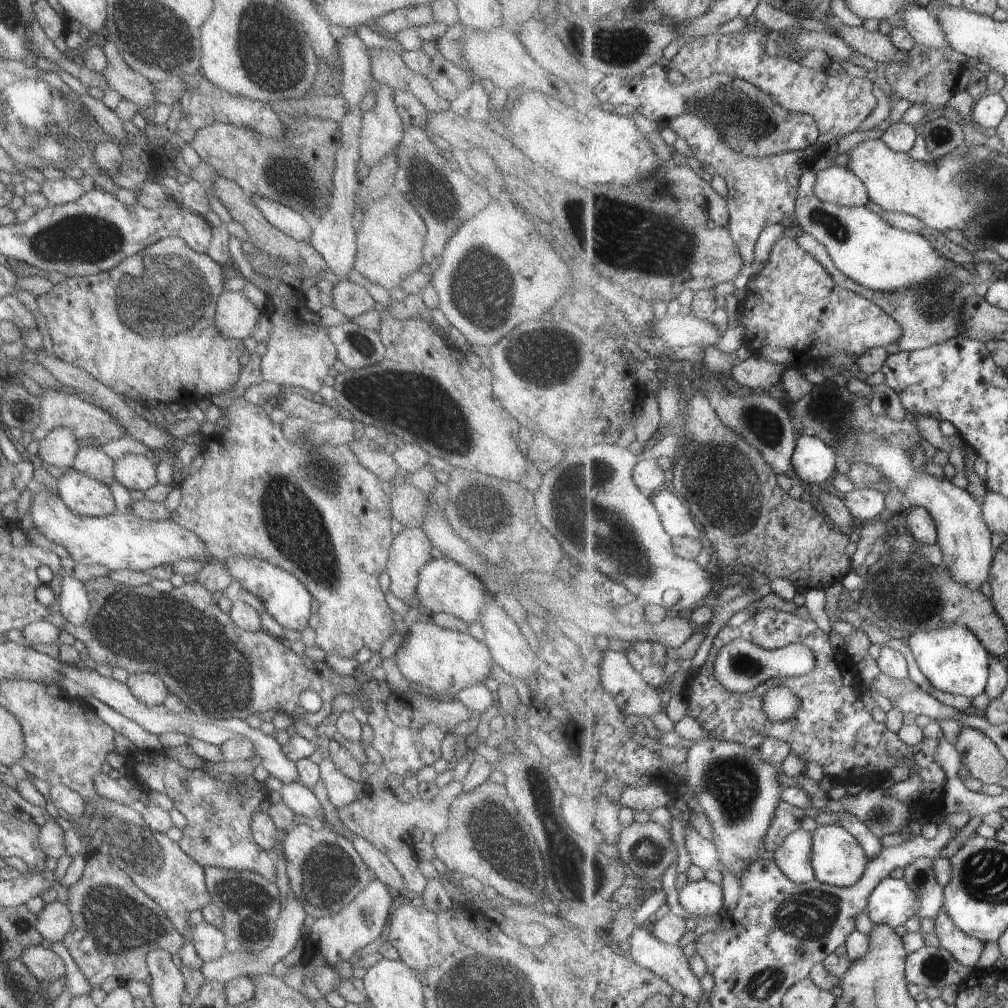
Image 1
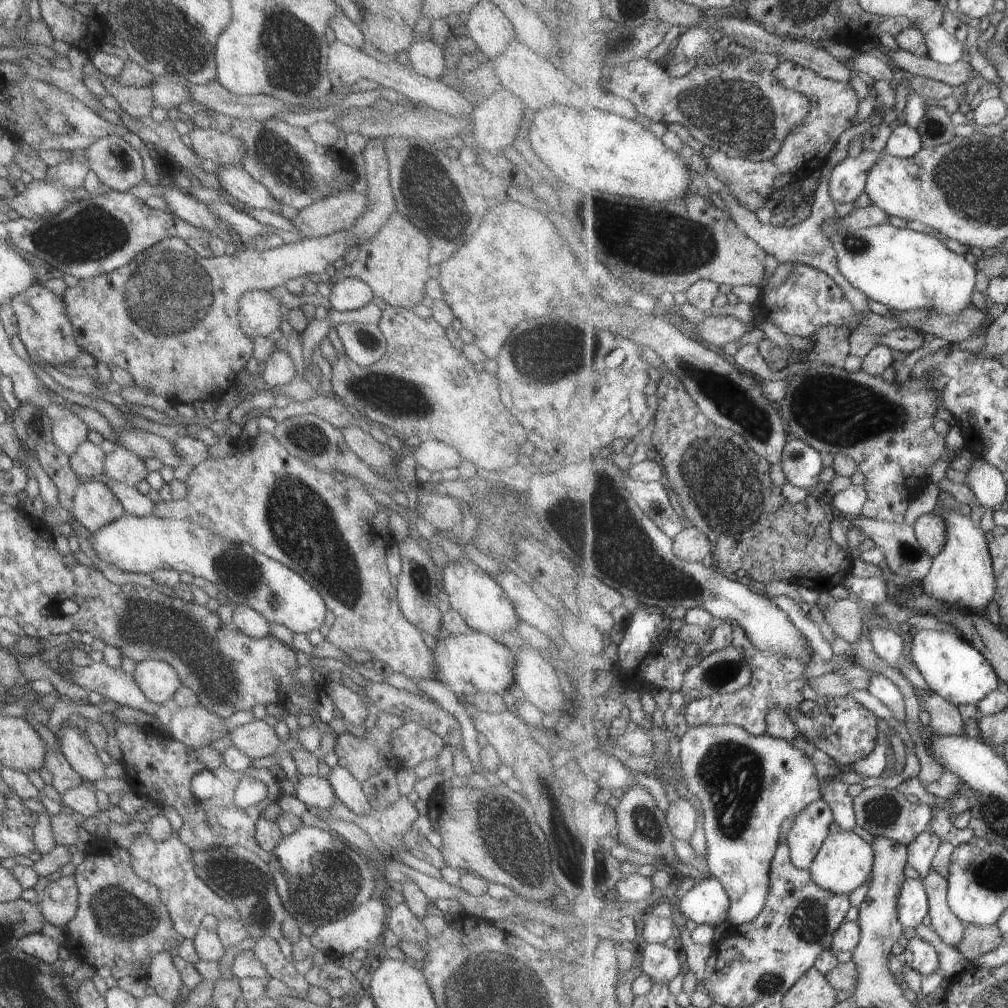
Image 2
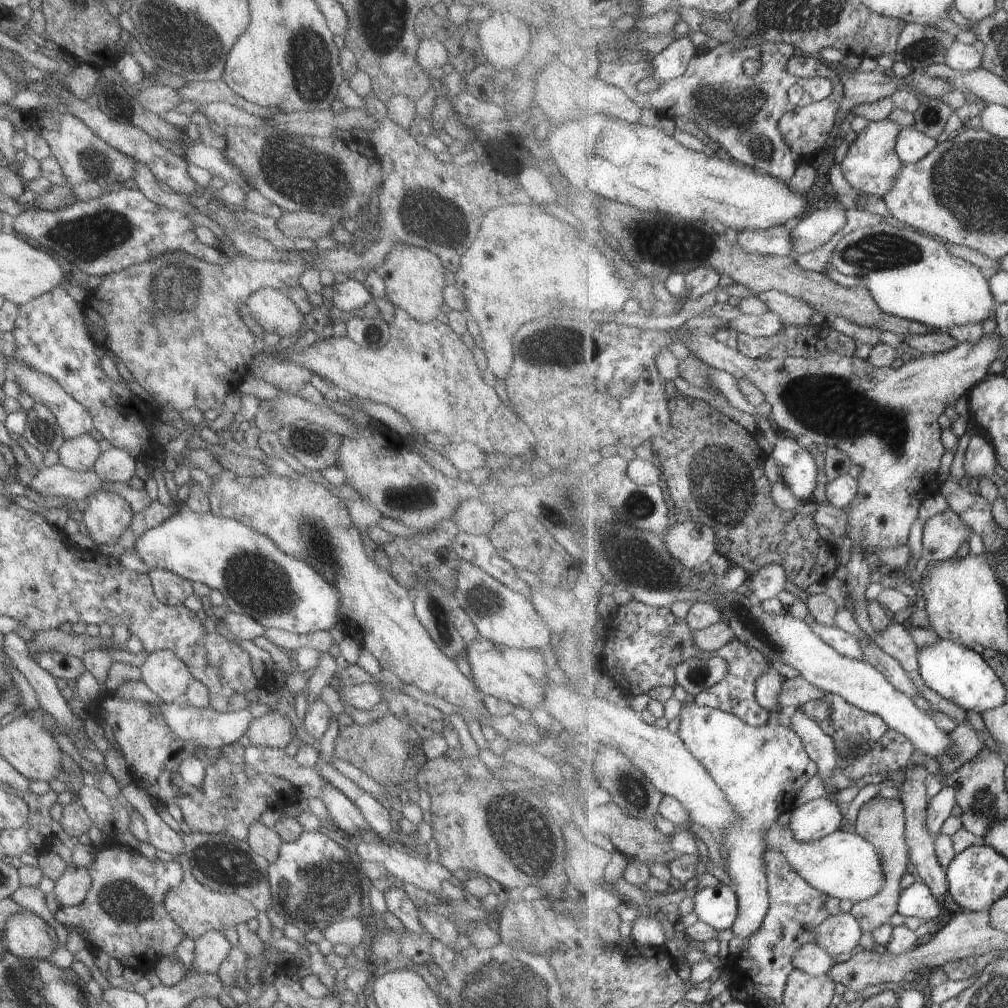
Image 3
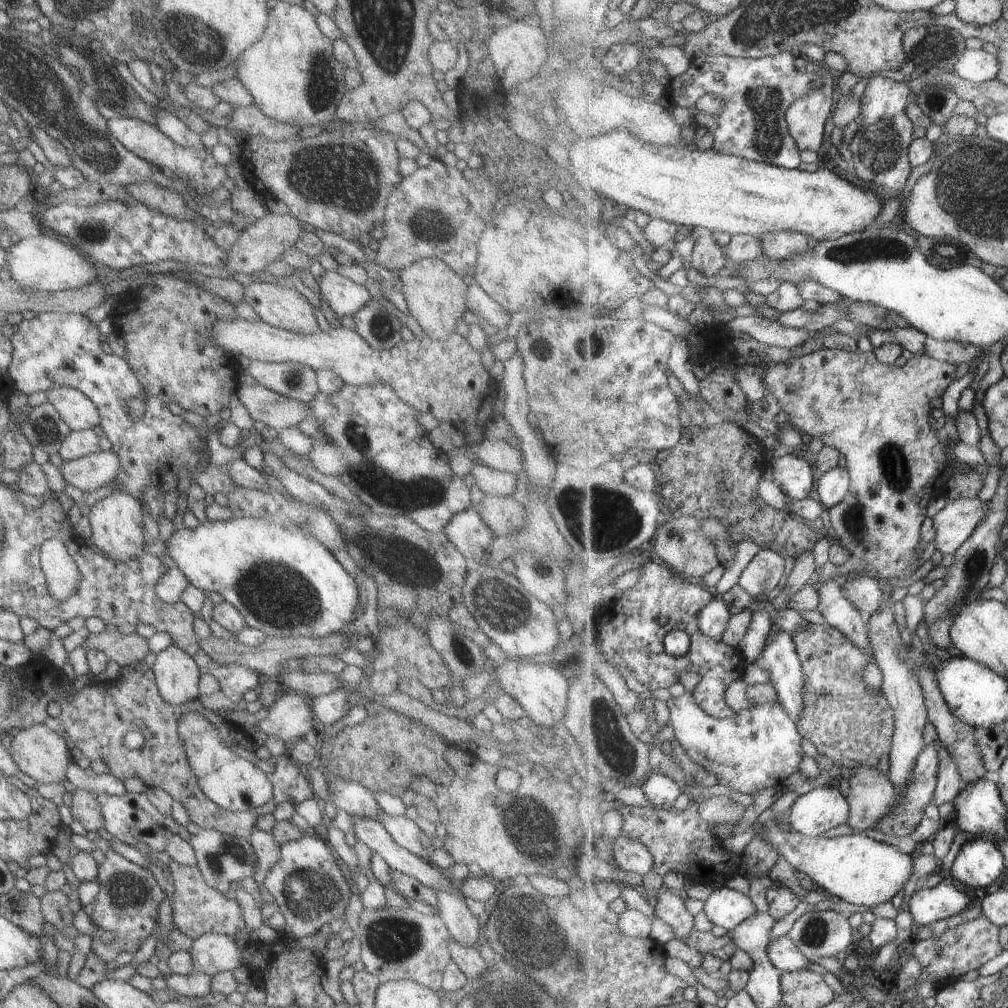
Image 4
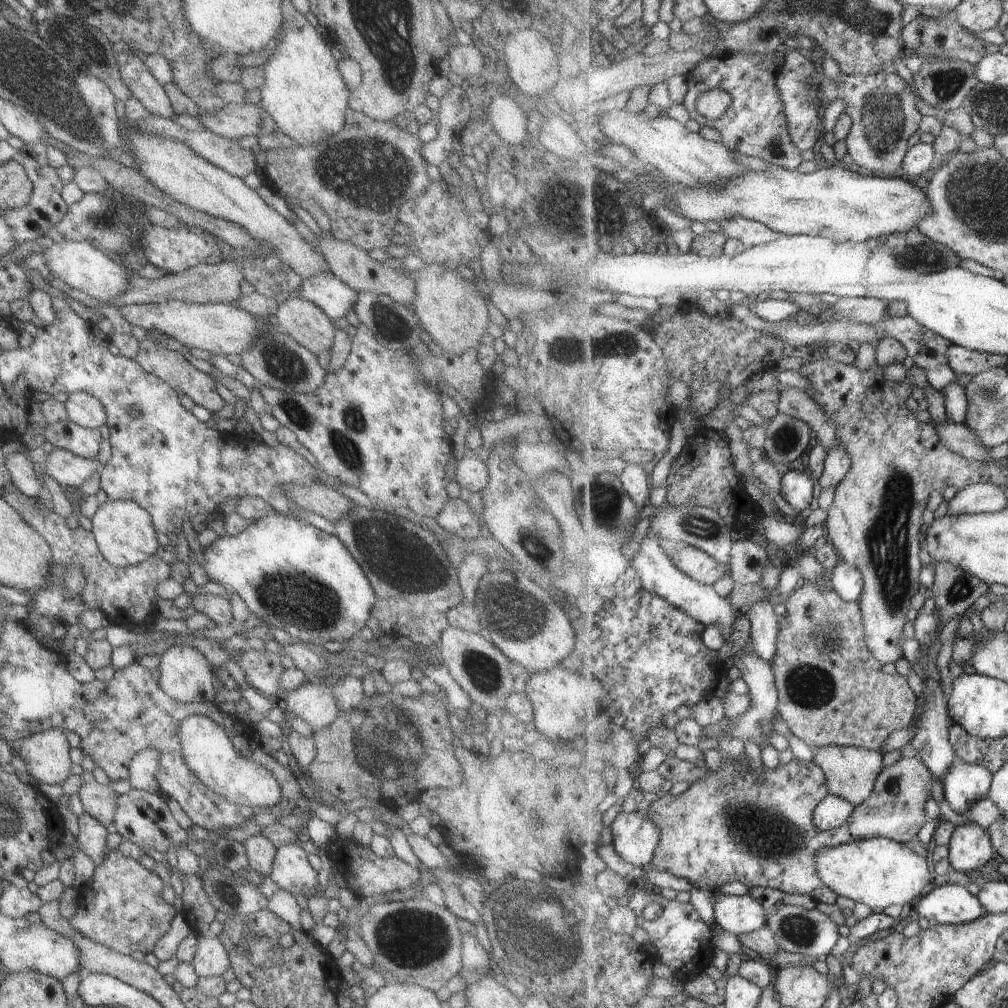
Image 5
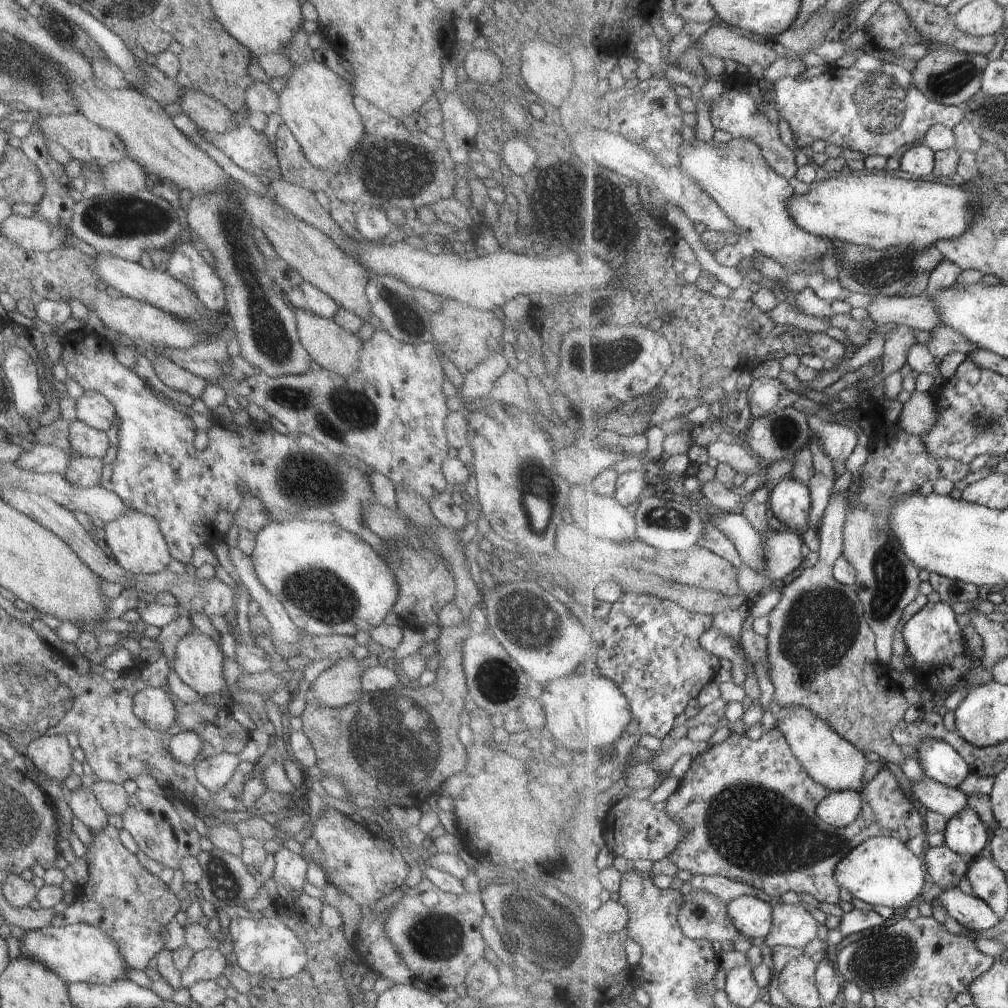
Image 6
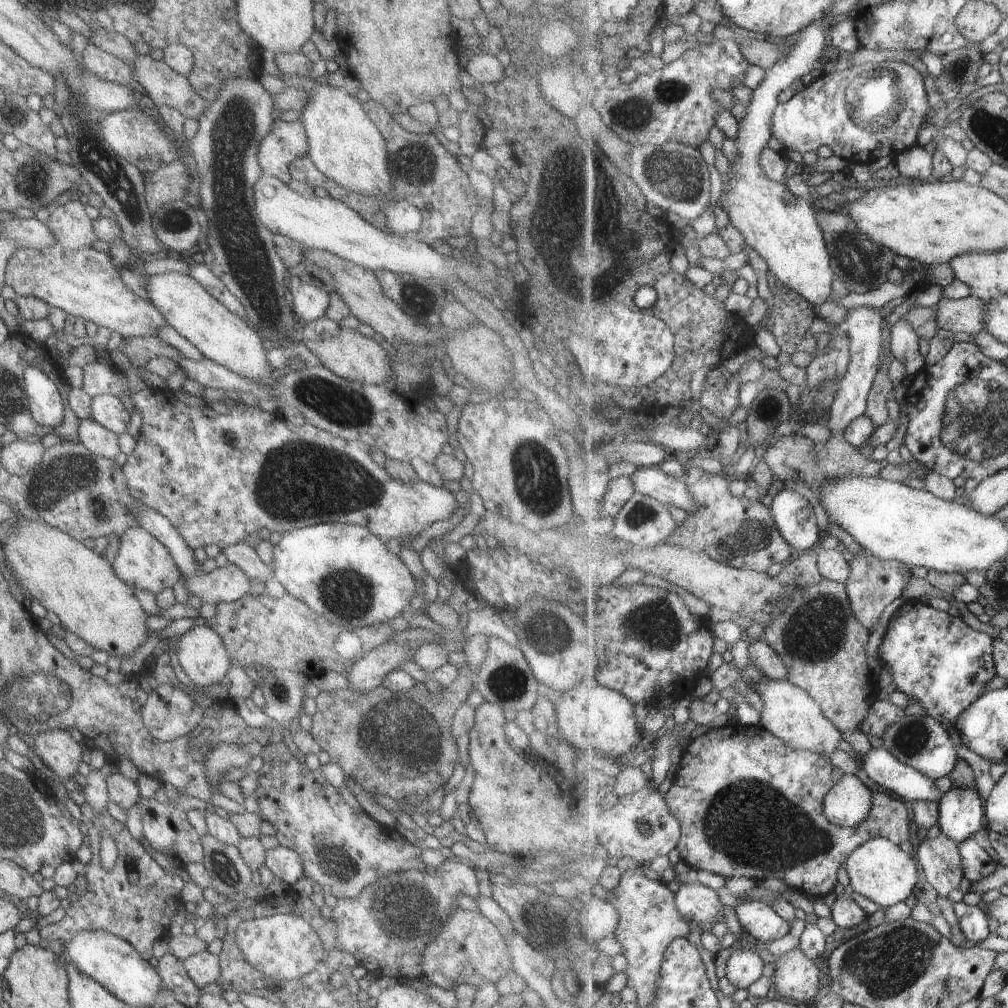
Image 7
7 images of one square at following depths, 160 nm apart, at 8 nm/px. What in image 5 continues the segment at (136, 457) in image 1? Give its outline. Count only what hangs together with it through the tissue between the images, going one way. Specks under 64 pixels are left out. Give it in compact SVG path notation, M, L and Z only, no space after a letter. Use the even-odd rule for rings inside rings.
M53 447L41 463L43 472L61 487L79 487L93 472L100 472L101 465L95 459L86 459Z

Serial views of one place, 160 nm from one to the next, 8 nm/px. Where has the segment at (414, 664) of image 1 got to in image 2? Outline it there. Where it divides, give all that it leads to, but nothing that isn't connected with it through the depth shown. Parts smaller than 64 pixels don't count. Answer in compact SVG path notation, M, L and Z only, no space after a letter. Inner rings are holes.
M468 630L460 635L443 635L437 638L431 658L434 662L434 678L441 681L457 696L476 692L501 695L514 684L514 652L497 640L483 633Z

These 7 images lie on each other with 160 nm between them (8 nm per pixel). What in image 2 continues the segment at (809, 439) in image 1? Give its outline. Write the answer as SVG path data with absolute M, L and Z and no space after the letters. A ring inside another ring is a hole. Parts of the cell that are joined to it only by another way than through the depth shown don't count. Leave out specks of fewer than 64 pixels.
M791 437L785 445L780 464L789 483L814 493L817 493L822 487L819 478L821 478L821 472L825 468L823 458L816 448L807 444L804 440Z

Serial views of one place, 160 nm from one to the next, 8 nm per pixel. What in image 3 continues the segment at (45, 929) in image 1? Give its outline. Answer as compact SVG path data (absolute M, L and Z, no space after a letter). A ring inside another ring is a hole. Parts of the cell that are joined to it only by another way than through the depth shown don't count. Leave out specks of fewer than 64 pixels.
M69 863L65 870L54 880L53 896L59 907L79 904L90 887L90 876L84 867Z

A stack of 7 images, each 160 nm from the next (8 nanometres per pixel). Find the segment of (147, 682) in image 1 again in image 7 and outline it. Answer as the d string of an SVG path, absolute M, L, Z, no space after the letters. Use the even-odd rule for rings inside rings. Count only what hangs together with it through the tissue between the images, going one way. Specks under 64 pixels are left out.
M205 623L193 625L181 634L176 641L175 648L173 664L176 666L181 679L188 685L209 686L209 684L218 683L231 665L228 652L221 639Z

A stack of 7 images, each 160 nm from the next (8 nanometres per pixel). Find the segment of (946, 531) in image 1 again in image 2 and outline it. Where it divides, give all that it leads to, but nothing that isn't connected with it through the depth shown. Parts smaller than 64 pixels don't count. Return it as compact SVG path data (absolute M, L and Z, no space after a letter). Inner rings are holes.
M940 511L948 524L948 541L945 550L933 559L929 574L920 586L929 596L950 605L957 605L977 615L985 615L989 604L995 601L997 577L987 534L969 516L957 511Z

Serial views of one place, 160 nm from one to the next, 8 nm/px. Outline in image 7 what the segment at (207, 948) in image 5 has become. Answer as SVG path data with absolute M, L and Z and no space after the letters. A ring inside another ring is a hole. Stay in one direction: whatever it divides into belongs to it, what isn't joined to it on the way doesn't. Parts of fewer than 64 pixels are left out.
M206 948L184 958L181 964L198 989L214 982L220 973L218 956L209 953Z

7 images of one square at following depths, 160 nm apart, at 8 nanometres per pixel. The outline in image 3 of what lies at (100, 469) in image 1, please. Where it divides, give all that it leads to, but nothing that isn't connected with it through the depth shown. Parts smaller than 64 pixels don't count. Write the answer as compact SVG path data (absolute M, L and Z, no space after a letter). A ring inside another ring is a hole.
M89 433L64 439L56 450L58 463L74 471L91 470L93 461L100 452L99 444Z

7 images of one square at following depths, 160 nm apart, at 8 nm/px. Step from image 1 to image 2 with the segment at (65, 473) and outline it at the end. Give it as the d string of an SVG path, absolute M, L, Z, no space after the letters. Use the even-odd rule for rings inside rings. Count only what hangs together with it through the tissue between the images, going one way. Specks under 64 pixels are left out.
M101 481L79 483L71 502L75 520L90 533L124 514L117 497Z

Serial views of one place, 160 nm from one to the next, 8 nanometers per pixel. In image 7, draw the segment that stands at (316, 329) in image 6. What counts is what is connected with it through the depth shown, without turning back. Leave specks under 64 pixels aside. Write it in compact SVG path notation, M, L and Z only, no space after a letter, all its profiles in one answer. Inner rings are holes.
M340 329L337 336L326 340L307 340L304 344L334 375L362 385L383 384L390 373L390 364L383 348L371 337L364 336L362 332L358 333L357 329Z

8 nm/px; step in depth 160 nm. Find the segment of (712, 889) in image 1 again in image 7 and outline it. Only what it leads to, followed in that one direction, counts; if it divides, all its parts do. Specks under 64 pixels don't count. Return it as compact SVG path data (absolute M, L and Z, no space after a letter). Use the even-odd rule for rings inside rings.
M763 900L739 902L734 910L745 932L761 942L774 941L791 932L792 924Z

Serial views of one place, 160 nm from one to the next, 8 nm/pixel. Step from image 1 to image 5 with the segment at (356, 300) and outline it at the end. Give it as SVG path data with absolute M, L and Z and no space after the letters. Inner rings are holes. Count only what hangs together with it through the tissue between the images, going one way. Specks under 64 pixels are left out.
M329 272L302 279L296 294L312 302L331 320L343 317L357 298L357 293L352 288Z

